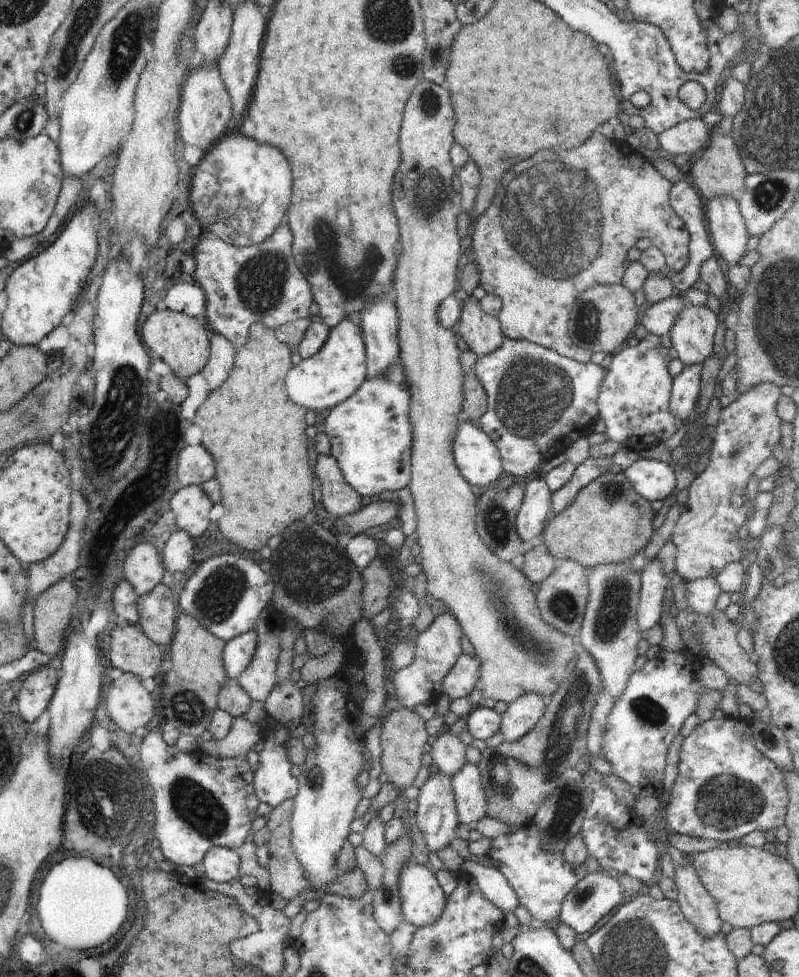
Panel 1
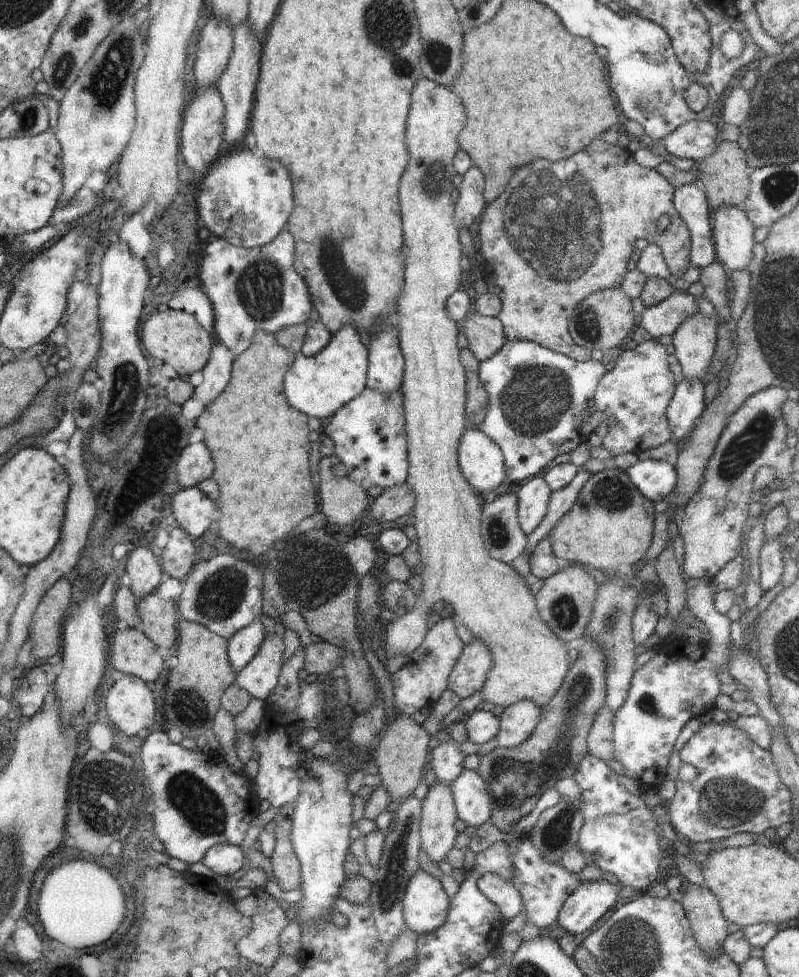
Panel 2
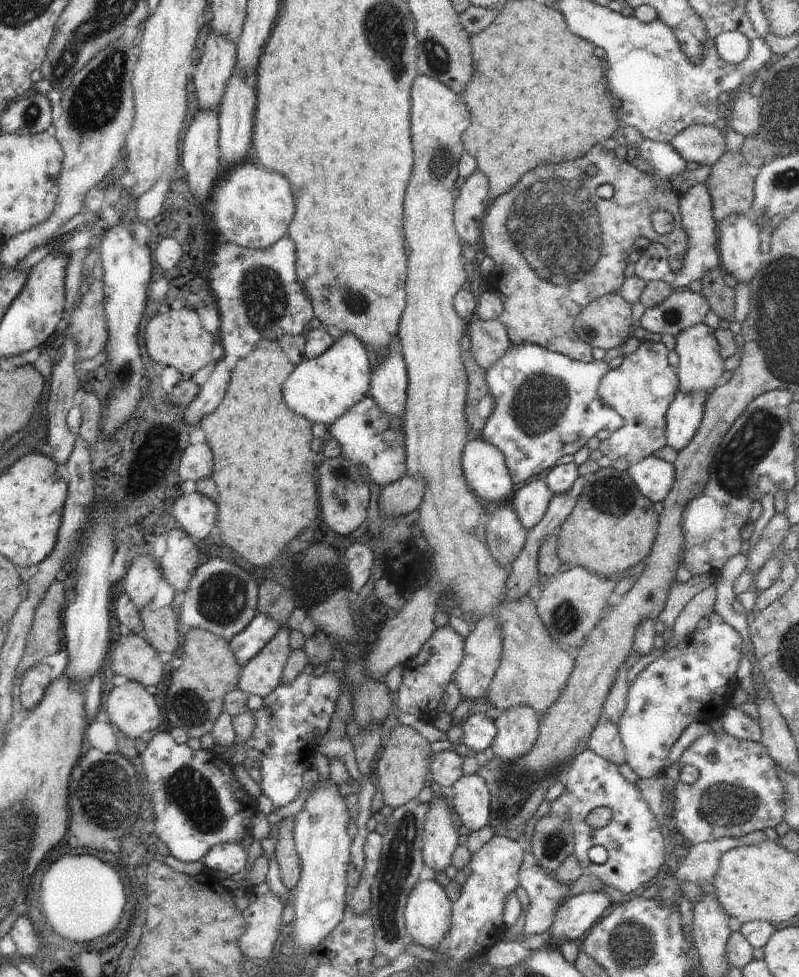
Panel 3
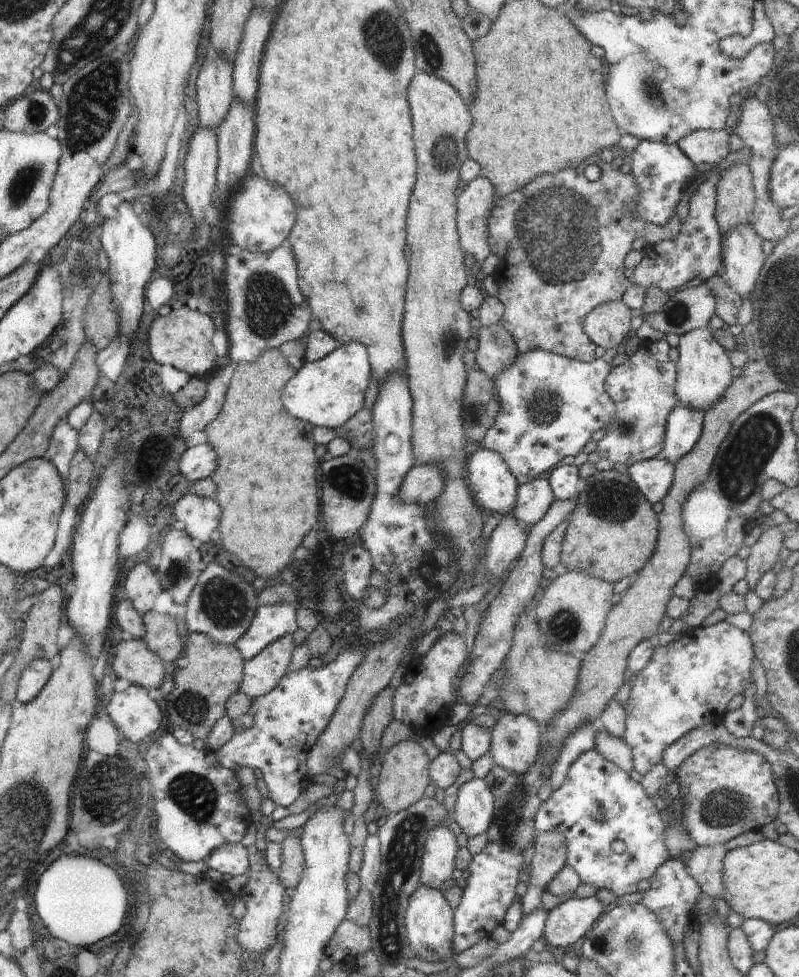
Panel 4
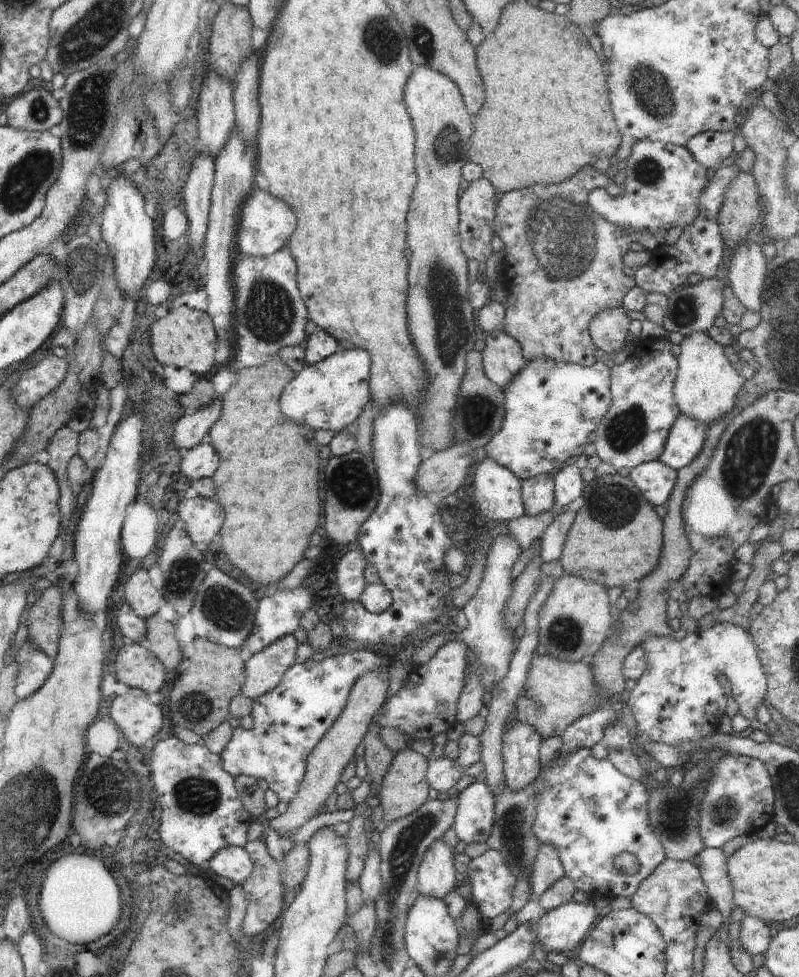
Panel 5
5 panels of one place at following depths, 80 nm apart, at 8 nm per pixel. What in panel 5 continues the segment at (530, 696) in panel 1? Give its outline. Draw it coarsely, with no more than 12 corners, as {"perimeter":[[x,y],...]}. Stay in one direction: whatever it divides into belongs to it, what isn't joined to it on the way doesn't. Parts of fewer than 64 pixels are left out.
{"perimeter":[[516,719],[501,759],[513,791],[539,777],[540,736]]}

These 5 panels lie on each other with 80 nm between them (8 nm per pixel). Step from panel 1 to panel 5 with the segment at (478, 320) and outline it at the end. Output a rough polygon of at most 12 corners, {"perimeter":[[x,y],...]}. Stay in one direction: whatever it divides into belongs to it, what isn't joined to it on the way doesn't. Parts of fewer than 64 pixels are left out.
{"perimeter":[[501,329],[484,335],[481,363],[500,388],[526,364],[517,340]]}

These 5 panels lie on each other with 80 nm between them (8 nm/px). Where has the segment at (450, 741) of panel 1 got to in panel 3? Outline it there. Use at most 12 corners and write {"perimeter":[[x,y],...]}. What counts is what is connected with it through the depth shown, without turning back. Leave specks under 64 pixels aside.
{"perimeter":[[453,747],[433,754],[429,778],[448,790],[463,775]]}

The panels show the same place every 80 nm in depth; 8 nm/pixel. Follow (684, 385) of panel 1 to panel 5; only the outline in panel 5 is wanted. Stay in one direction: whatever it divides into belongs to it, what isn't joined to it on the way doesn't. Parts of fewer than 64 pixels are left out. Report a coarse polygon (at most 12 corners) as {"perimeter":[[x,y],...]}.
{"perimeter":[[680,412],[660,460],[675,471],[700,452],[706,426]]}

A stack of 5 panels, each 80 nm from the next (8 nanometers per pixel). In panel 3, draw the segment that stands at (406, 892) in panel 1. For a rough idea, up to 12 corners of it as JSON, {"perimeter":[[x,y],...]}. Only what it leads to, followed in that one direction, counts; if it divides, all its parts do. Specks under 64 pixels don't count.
{"perimeter":[[424,875],[410,891],[405,925],[435,950],[449,933],[452,901]]}

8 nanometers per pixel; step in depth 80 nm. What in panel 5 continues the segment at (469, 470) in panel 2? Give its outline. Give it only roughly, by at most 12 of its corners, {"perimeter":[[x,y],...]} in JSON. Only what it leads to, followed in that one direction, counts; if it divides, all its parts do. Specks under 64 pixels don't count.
{"perimeter":[[490,457],[470,484],[492,520],[524,515],[521,480]]}

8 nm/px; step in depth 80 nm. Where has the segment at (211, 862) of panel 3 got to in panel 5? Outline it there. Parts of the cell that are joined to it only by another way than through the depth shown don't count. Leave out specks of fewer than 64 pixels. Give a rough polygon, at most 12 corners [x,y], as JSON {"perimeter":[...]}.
{"perimeter":[[224,847],[208,861],[216,876],[241,885],[252,872],[245,848]]}

